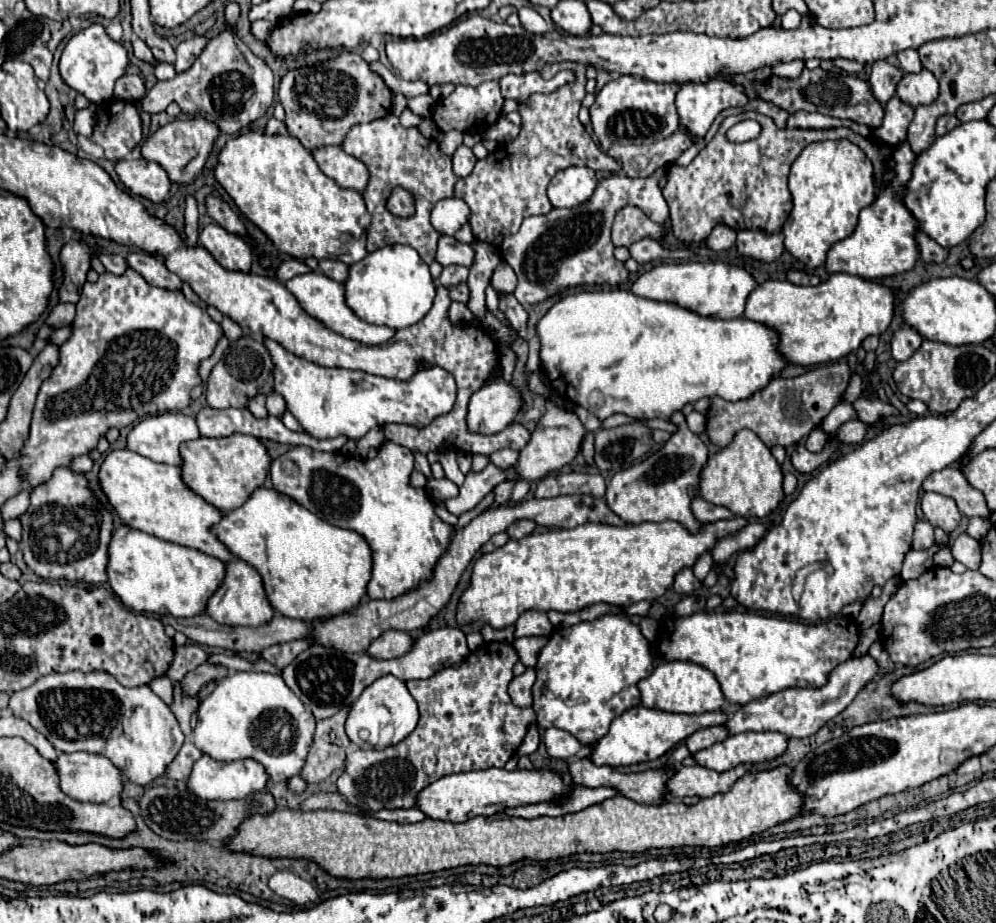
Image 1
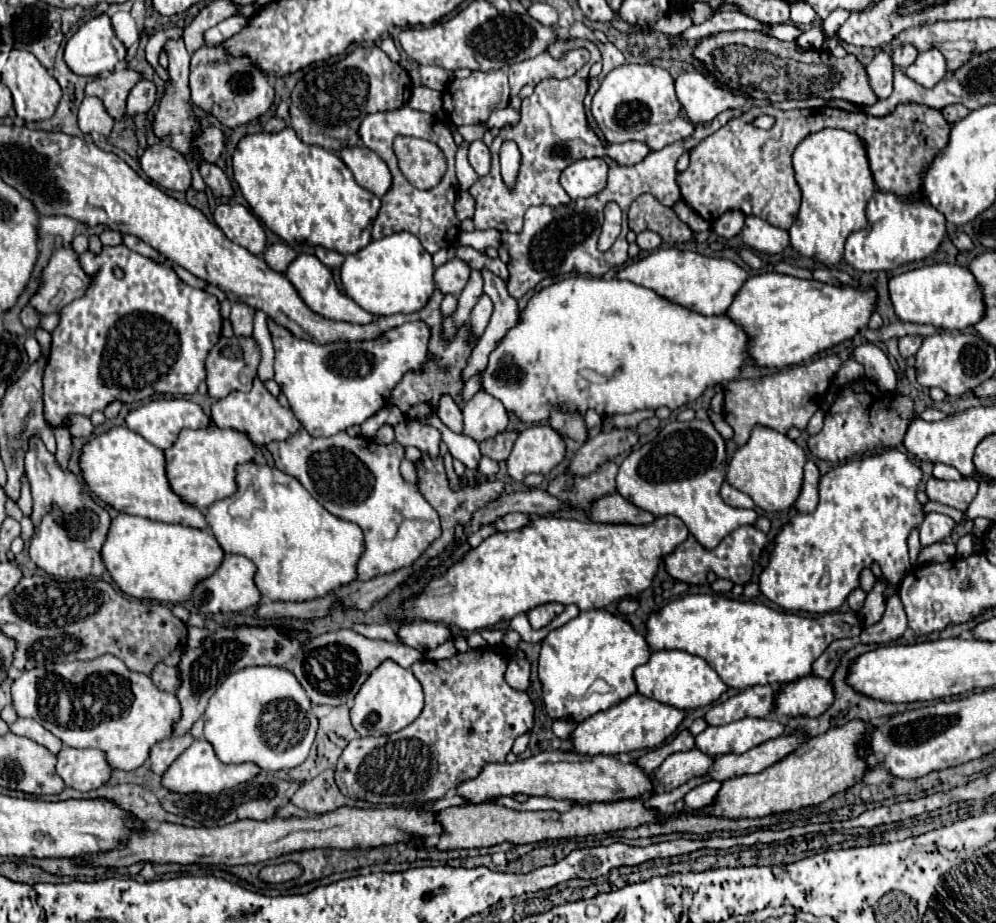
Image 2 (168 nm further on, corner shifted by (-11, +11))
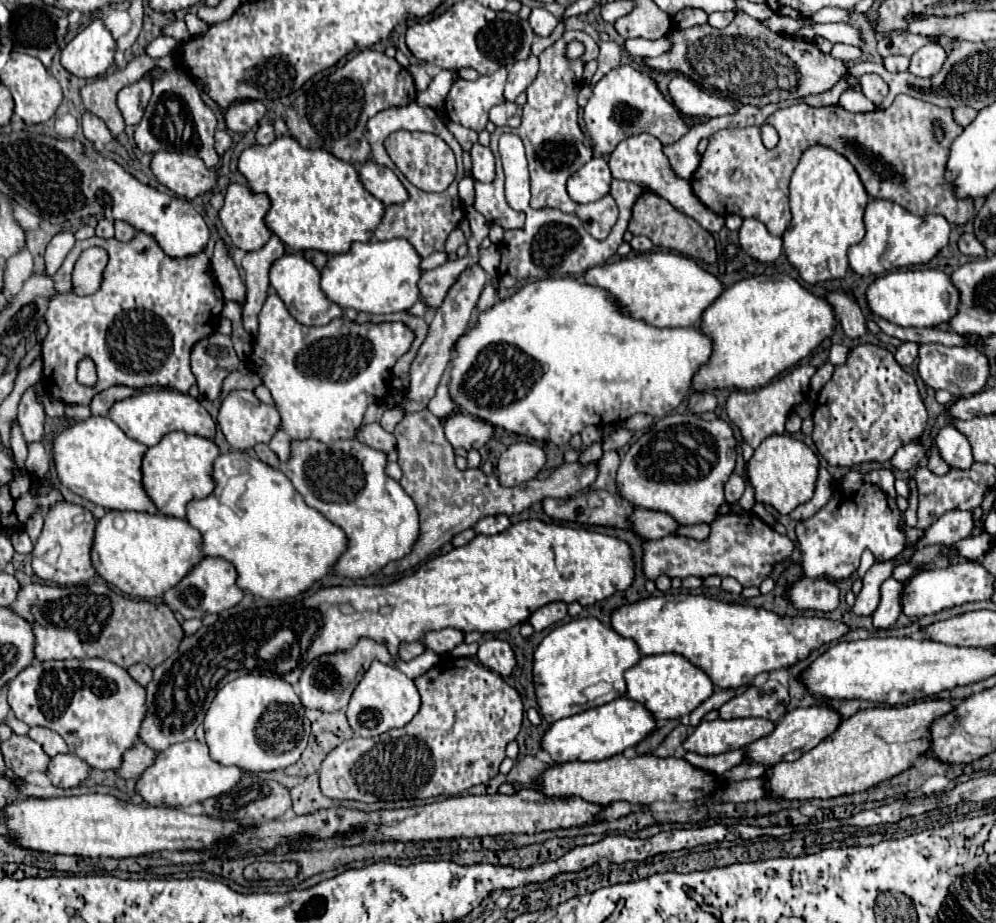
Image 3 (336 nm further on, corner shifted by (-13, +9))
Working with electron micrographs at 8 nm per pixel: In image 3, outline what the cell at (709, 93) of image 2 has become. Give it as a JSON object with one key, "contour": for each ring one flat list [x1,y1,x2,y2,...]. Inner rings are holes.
{"contour":[[686,76,672,78,668,92,670,92,674,106,682,114,688,114,688,116,716,118,716,116,738,112,738,108,730,100,724,100,714,92,704,92,692,80,688,80]]}

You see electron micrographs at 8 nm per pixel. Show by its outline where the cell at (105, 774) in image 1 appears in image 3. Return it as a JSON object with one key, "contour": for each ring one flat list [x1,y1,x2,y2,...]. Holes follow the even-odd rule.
{"contour":[[68,752,68,754,58,754,52,758,48,766,48,778,52,780,54,786,76,788,90,776,90,770,92,768,82,758]]}

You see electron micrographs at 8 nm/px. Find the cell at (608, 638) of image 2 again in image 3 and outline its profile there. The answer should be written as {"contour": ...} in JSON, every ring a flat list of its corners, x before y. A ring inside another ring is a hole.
{"contour":[[578,618,568,624,556,626,536,648,534,652,534,686,536,686,536,698,540,704,540,714,548,724,554,724,556,720,562,720,566,716,580,714,584,710,606,704,620,696,626,696,626,682,624,672,638,664,642,654,638,652,638,644,634,640,626,640,624,636,618,636,614,628,602,624,598,618]]}

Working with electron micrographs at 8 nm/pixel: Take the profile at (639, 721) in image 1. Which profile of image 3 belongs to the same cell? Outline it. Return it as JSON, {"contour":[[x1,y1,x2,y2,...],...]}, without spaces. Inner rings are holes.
{"contour":[[616,698,604,706,554,722,542,738,542,748,550,752,554,762,598,762,622,754,626,748,634,748,636,744,646,740,654,730,656,720,648,708,642,708,642,704,630,698]]}

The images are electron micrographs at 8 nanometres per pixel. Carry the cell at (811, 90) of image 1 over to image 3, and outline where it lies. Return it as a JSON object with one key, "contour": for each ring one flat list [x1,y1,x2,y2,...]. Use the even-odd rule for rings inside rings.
{"contour":[[738,14,732,24,722,30,704,24,688,30,672,28,668,36,674,40,672,50,658,58,646,58,644,62,650,68,662,72,682,72,708,92,740,104,766,106,770,102,822,94,834,88,834,84,842,78,850,88,858,86,858,78,848,74,848,66,842,64,842,60,822,54,814,42,776,34,748,14]]}

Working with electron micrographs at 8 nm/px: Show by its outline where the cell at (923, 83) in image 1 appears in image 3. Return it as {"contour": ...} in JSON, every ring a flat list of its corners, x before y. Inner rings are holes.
{"contour":[[926,44,918,52,914,52,910,62,910,72,920,78,936,76,946,62,946,50,940,44]]}

